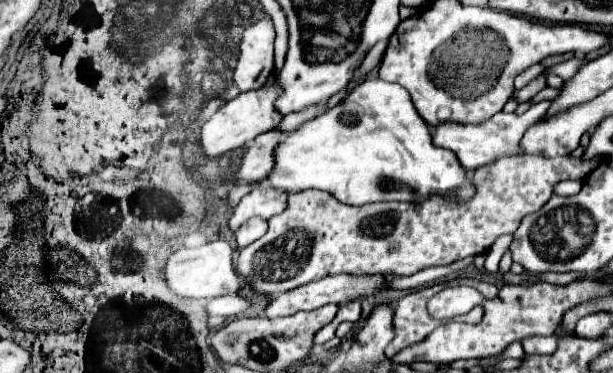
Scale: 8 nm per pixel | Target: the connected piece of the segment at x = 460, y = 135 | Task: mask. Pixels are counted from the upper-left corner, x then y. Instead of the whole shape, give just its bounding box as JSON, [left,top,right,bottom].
[433,100,551,171]

